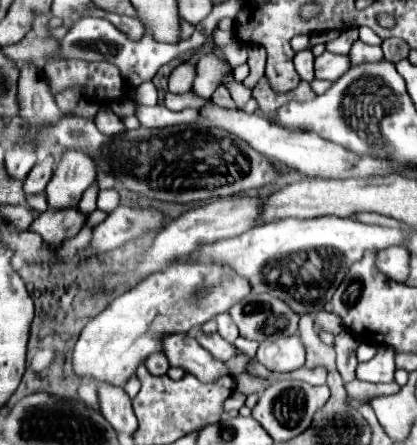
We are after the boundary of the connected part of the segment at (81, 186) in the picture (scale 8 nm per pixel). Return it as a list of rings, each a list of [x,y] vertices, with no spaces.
[[[68,149],[56,165],[56,171],[46,187],[48,205],[54,209],[76,207],[84,189],[96,179],[96,163],[88,153]]]

